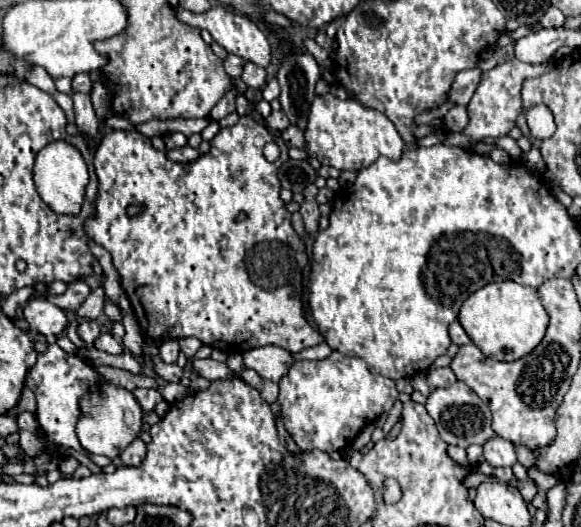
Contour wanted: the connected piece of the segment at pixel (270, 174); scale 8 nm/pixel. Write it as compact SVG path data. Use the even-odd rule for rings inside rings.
M249 115L241 117L233 127L221 129L215 135L215 139L211 141L211 151L201 155L193 163L171 161L163 151L153 149L149 137L145 137L145 135L141 135L137 131L117 131L117 129L113 129L113 131L107 131L103 135L101 143L97 145L95 161L93 161L95 173L97 173L97 179L99 179L99 191L97 191L97 199L95 199L95 211L85 221L85 233L111 253L113 265L115 265L115 269L117 269L117 273L121 277L121 287L123 287L125 295L129 297L129 303L133 307L135 319L137 319L137 323L141 327L141 333L143 333L143 337L147 341L163 343L167 339L197 337L203 345L209 345L209 347L219 349L219 351L225 351L227 355L245 353L245 351L261 347L261 345L277 345L277 347L283 347L283 349L287 349L291 353L297 353L297 351L303 351L307 347L315 347L315 345L325 341L323 335L319 333L319 329L313 323L309 323L305 313L303 313L303 273L305 273L305 267L307 267L309 259L305 255L305 243L301 241L301 237L291 227L291 213L287 211L285 203L279 197L281 183L277 179L277 169L287 159L289 159L289 155L287 155L287 147L283 147L283 139L279 135L271 135L265 125L257 123ZM271 141L275 141L279 145L279 149L281 149L281 159L277 159L275 163L267 163L265 157L263 157L263 147L267 143L271 143ZM131 205L141 205L143 211L139 215L135 215L135 217L129 217L127 207L131 207ZM239 213L247 215L247 219L241 221L241 223L235 221ZM251 249L253 249L253 255L261 255L261 257L253 257L253 271L247 271L245 255Z

